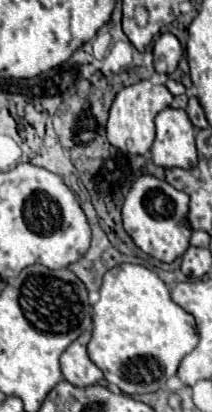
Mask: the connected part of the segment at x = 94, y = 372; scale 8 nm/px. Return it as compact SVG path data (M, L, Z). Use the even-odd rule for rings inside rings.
M83 332L61 356L61 372L73 386L91 386L103 378L103 372L87 356L89 338L91 332Z

